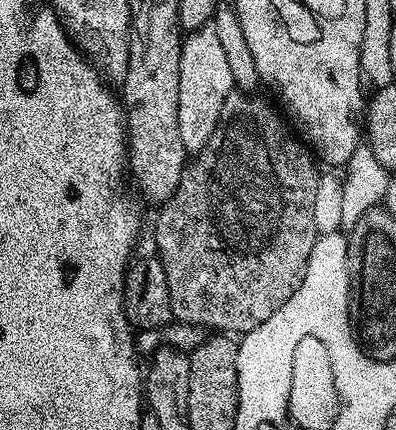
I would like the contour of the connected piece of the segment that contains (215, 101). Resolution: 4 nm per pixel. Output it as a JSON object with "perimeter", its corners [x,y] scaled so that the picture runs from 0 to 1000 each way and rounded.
{"perimeter":[[[538,60],[485,67],[465,86],[452,144],[452,312],[462,319],[470,356],[495,358],[533,321],[563,256],[563,237],[593,198],[583,181],[583,153],[573,153],[573,126],[553,98],[553,79]]]}

